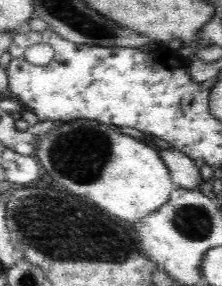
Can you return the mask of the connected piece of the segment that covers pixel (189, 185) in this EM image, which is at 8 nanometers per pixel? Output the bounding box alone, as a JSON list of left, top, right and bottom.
[159,148,204,190]

